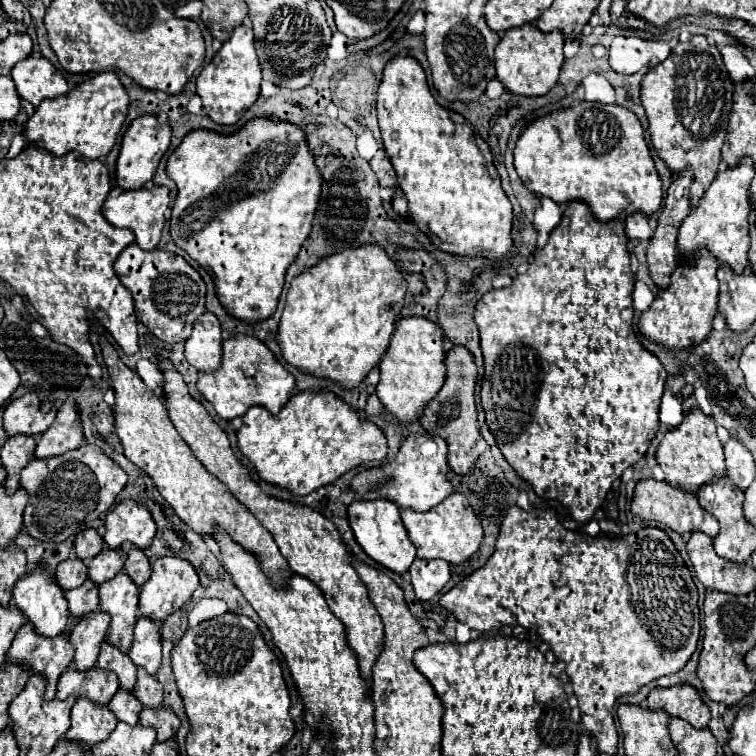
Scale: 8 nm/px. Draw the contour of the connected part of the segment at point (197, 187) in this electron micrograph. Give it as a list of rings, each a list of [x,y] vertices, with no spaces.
[[[260,115],[230,135],[208,129],[190,131],[168,157],[166,173],[178,185],[178,197],[170,217],[174,243],[196,259],[200,267],[214,273],[216,295],[232,317],[248,323],[268,319],[276,311],[284,273],[308,239],[320,203],[322,179],[302,127]]]

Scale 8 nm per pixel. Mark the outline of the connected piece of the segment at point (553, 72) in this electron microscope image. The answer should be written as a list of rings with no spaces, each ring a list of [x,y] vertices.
[[[534,25],[524,27],[512,27],[512,31],[506,31],[500,43],[496,45],[496,77],[504,83],[506,89],[518,95],[536,97],[546,95],[552,85],[558,81],[558,73],[564,65],[564,33],[562,31],[550,31],[544,33]]]

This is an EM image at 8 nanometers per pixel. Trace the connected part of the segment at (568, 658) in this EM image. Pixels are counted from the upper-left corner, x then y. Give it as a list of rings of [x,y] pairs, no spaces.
[[[512,505],[500,525],[500,533],[498,533],[498,541],[496,541],[496,551],[492,553],[492,557],[488,559],[488,563],[484,567],[480,567],[478,571],[474,571],[472,575],[468,575],[462,583],[458,583],[456,587],[452,587],[448,593],[444,593],[440,597],[440,605],[448,611],[452,611],[456,615],[458,621],[470,625],[476,631],[490,631],[494,627],[502,627],[500,617],[512,617],[516,619],[518,625],[522,625],[524,629],[536,627],[538,635],[542,637],[542,641],[550,643],[550,649],[554,651],[554,655],[562,661],[566,661],[566,673],[574,683],[574,693],[578,697],[578,707],[582,713],[582,721],[586,725],[586,729],[596,737],[598,743],[598,751],[606,753],[606,755],[614,755],[616,753],[616,743],[618,743],[618,735],[616,735],[616,727],[614,727],[614,703],[620,695],[628,695],[638,691],[642,685],[662,677],[662,675],[672,675],[676,671],[680,671],[686,661],[690,659],[690,655],[696,649],[698,643],[698,635],[700,635],[700,611],[698,611],[698,589],[692,581],[690,569],[686,567],[682,555],[676,551],[672,539],[666,535],[664,529],[660,527],[642,527],[636,533],[628,533],[628,535],[596,535],[596,537],[588,537],[586,533],[576,533],[576,531],[568,531],[560,525],[558,513],[556,509],[532,509],[526,511],[520,509],[518,505]]]

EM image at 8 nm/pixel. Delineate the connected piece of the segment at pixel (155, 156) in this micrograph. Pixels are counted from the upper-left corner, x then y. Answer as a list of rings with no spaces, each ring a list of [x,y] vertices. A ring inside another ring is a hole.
[[[142,115],[142,117],[134,119],[122,139],[122,149],[120,149],[118,163],[116,163],[116,183],[122,189],[144,187],[154,177],[160,159],[164,157],[166,149],[170,147],[170,137],[172,137],[170,125],[160,123],[156,115]]]

